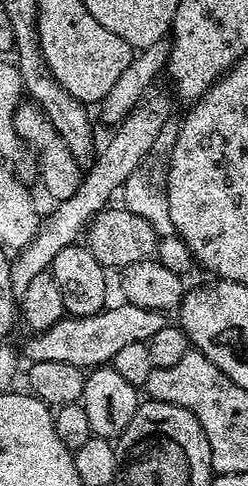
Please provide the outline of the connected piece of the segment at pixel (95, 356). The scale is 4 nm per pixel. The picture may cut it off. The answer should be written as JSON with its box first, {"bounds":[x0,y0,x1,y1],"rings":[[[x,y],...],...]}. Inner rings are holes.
{"bounds":[26,302,168,370],"rings":[[[121,302],[113,308],[107,306],[91,316],[72,316],[56,322],[46,332],[31,335],[26,344],[27,361],[47,360],[48,362],[68,362],[83,370],[93,370],[99,366],[109,365],[119,350],[129,346],[131,342],[146,342],[164,330],[168,323],[165,312],[144,310],[140,306],[132,306],[129,302]]]}

